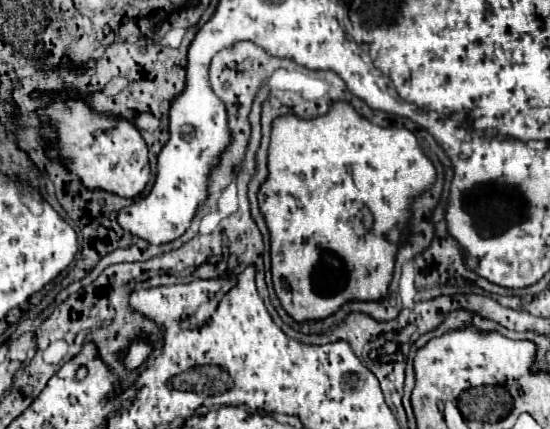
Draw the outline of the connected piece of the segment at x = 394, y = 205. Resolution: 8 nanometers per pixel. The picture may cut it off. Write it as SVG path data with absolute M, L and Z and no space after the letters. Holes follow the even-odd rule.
M334 102L332 108L324 116L316 118L302 118L298 114L286 114L278 116L272 122L272 134L270 134L270 148L268 148L268 178L258 194L260 198L260 212L266 220L268 232L270 232L270 258L272 258L272 282L276 296L280 298L282 308L292 316L296 322L308 322L308 320L324 320L338 312L346 302L380 302L388 296L388 286L394 274L394 260L398 254L398 244L390 242L388 228L400 224L410 216L410 206L416 196L420 196L424 190L432 188L436 182L436 168L430 162L430 158L422 152L418 146L416 136L406 128L382 128L372 122L368 122L364 116L360 116L350 104L346 102ZM364 212L372 214L372 228L366 228L364 224Z

